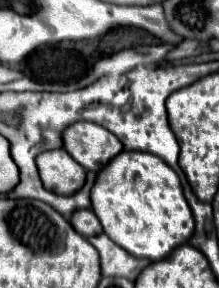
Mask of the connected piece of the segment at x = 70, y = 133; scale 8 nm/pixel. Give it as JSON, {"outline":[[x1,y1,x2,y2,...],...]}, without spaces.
{"outline":[[76,122,62,132,66,152,90,172,102,170,120,150,120,140,94,122]]}

